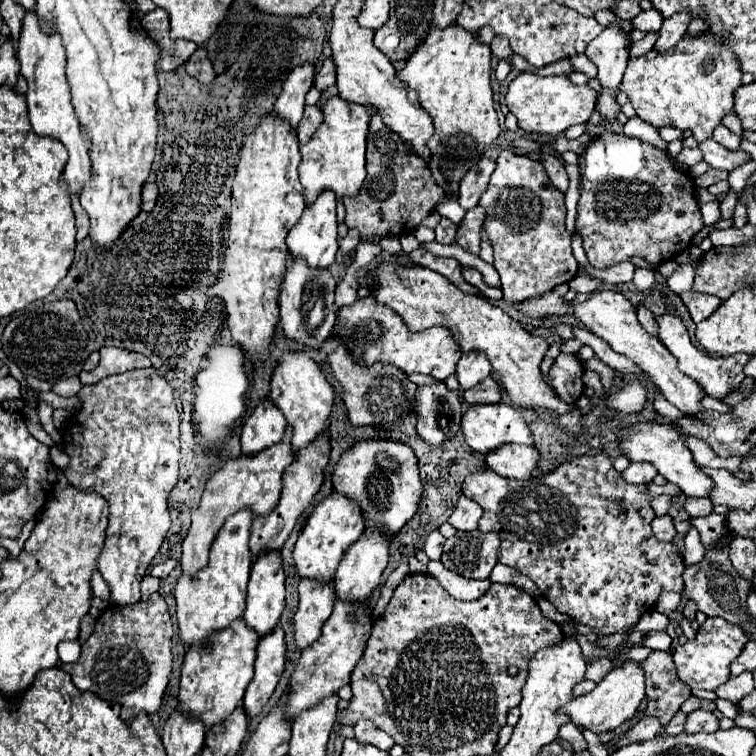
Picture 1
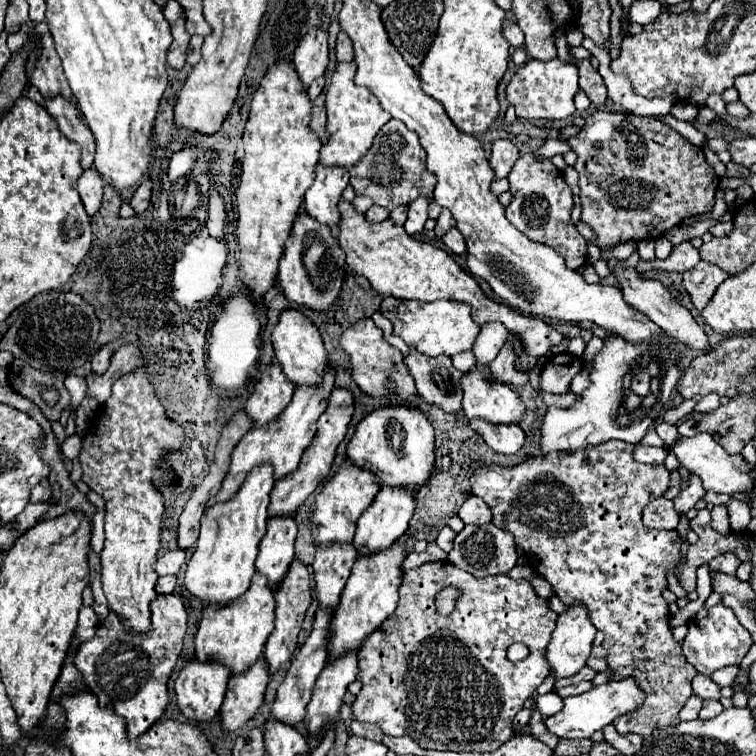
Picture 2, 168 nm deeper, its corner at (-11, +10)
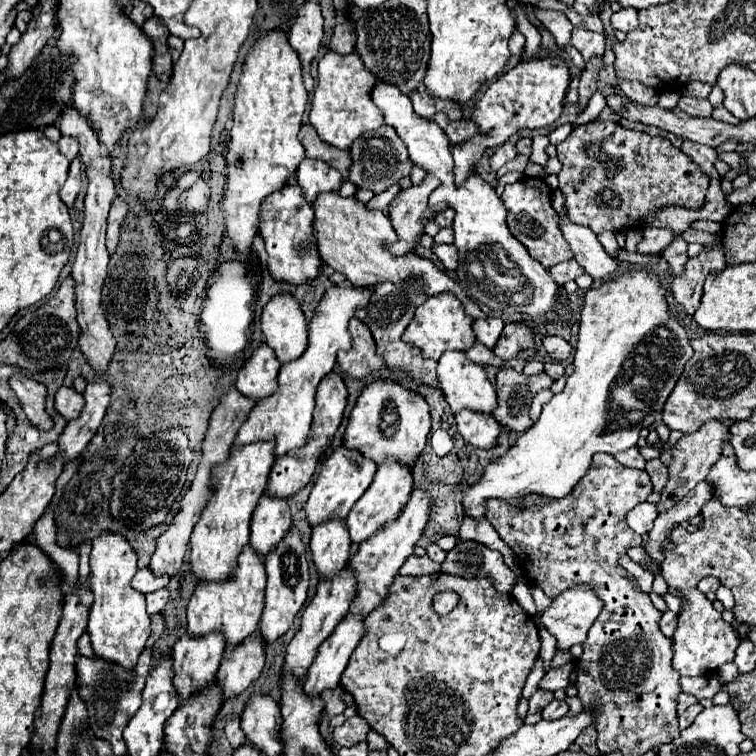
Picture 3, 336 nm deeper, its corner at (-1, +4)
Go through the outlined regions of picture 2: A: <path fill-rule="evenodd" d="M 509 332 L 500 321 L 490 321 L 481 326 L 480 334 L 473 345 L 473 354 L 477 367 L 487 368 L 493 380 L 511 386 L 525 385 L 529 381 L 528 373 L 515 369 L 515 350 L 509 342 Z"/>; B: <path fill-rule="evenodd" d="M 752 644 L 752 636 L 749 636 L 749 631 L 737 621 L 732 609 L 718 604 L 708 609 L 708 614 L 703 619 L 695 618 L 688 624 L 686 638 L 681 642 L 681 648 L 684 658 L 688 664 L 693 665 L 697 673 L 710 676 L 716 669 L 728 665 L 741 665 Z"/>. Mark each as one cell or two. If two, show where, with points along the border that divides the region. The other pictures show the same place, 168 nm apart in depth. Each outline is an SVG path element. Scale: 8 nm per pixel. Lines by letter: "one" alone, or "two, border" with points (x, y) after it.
A: two, border (508, 341), (499, 349), (487, 368)
B: one

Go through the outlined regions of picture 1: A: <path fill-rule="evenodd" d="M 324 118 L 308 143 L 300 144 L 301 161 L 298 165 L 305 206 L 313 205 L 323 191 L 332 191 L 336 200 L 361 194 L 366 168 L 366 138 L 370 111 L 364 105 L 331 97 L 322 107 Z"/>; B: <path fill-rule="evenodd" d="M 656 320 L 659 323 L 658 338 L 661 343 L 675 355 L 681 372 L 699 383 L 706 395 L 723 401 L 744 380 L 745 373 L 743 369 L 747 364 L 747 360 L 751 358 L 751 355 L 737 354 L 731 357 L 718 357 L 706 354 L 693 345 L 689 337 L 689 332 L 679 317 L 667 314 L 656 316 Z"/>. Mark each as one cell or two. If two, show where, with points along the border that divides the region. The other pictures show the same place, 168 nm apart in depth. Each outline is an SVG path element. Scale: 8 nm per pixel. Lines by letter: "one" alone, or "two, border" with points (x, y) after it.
A: one
B: one

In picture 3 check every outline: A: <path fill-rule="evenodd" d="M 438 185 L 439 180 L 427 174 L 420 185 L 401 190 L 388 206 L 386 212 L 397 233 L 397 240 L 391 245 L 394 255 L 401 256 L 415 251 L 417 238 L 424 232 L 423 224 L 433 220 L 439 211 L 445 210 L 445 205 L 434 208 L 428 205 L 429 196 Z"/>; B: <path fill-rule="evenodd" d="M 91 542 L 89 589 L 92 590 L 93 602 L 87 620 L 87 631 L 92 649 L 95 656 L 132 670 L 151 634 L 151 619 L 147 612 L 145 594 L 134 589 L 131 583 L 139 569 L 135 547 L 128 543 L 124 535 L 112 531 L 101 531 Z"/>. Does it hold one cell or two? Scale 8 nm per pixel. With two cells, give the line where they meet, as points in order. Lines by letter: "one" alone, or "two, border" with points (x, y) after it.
A: one
B: one

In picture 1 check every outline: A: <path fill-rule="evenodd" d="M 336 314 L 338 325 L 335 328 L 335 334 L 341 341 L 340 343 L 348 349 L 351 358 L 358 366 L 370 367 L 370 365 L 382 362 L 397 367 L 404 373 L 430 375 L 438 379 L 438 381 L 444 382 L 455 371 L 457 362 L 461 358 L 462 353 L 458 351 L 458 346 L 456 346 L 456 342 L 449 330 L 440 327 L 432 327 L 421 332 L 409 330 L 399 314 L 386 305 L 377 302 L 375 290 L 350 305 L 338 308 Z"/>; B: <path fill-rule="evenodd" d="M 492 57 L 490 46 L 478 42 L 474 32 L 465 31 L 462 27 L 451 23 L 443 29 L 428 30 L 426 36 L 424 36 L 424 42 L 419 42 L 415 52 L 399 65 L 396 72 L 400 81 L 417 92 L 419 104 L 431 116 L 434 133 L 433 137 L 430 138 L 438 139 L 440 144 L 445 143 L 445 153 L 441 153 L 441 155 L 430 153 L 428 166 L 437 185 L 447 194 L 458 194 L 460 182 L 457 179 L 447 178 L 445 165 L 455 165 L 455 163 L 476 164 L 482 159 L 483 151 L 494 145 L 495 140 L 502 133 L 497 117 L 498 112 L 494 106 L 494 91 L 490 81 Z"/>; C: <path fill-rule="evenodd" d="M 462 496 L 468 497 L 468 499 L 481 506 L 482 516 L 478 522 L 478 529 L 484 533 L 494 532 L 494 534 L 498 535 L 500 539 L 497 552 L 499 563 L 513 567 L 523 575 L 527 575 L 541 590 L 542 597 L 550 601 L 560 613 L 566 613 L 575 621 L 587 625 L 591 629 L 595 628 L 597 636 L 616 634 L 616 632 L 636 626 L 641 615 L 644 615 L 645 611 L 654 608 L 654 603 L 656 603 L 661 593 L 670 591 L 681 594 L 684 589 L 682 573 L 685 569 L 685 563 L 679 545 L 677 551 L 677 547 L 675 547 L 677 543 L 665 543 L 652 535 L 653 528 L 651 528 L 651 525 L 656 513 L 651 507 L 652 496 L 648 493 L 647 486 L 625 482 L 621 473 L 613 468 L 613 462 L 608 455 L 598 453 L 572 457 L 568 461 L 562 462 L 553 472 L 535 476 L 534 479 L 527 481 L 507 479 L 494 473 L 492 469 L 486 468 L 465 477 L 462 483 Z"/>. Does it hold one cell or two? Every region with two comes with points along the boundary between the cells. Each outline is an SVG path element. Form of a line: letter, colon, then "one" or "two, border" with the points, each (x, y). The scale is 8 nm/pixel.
A: one
B: one
C: one

